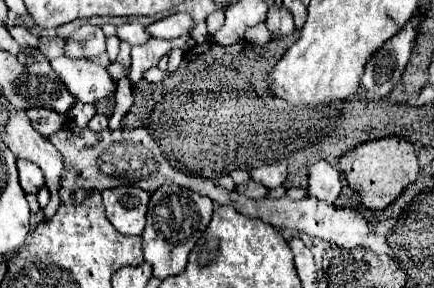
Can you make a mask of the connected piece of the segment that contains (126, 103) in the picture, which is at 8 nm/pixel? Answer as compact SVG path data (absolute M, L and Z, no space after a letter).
M121 79L119 81L119 87L117 87L117 93L115 93L115 111L109 119L109 129L115 131L121 127L121 119L127 115L127 111L131 109L133 105L133 89L131 89L131 83L129 79Z

